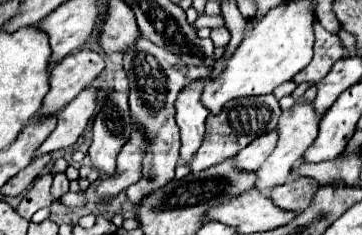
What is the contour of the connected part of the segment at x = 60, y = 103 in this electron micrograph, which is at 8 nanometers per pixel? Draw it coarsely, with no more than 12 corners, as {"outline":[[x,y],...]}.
{"outline":[[93,49],[51,69],[51,89],[37,115],[59,113],[105,69]]}

